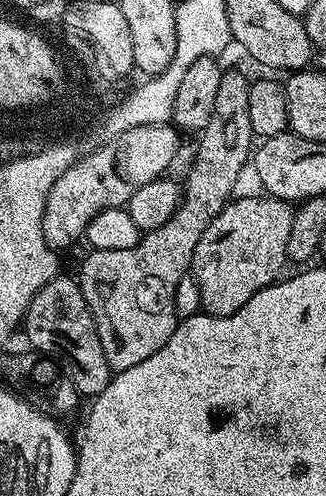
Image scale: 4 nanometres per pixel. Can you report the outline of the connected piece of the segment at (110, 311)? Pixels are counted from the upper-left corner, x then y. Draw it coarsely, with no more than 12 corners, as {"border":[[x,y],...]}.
{"border":[[223,71],[180,206],[76,272],[114,372],[152,358],[176,282],[235,195],[251,81]]}

